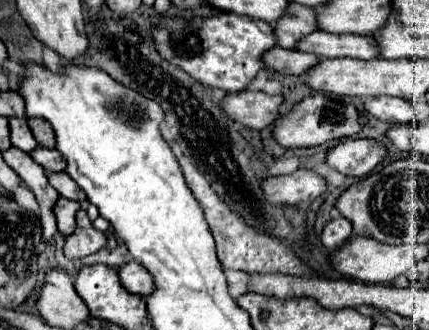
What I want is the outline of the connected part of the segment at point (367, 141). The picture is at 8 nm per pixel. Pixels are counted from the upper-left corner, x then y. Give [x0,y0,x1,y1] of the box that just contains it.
[327,138,387,176]

